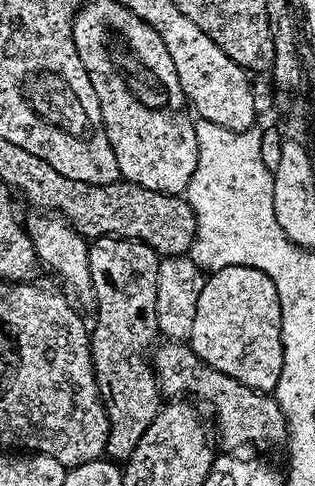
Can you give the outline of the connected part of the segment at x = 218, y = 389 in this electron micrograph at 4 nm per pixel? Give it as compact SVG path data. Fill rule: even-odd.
M169 340L160 344L164 345L157 347L156 354L153 352L150 360L156 371L156 380L160 383L161 394L192 395L188 393L197 393L198 396L205 397L216 412L214 429L218 434L219 444L221 441L228 448L225 450L240 451L243 445L276 445L287 438L288 424L275 396L258 393L238 383L238 379L230 379L230 375L210 367L194 352L191 344Z

